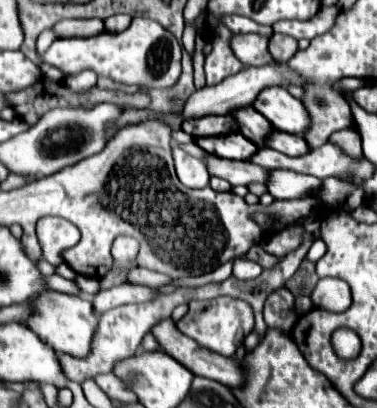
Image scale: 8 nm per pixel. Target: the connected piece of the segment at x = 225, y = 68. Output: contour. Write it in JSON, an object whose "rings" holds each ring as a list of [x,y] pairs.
{"rings":[[[218,26],[212,32],[212,52],[206,56],[206,82],[214,86],[222,82],[226,76],[236,74],[242,70],[240,60],[230,50],[230,36],[232,32],[226,26]]]}

